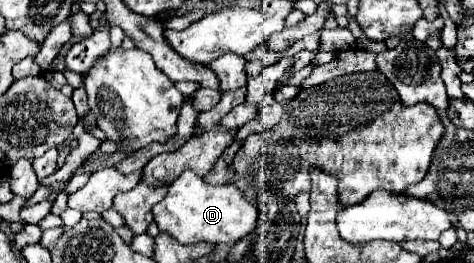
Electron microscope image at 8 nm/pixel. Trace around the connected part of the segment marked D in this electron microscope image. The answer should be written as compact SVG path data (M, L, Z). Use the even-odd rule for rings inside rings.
M184 170L170 186L162 202L154 206L154 222L160 232L168 232L180 244L230 244L248 236L258 226L258 208L250 204L234 184L206 184L192 170Z

